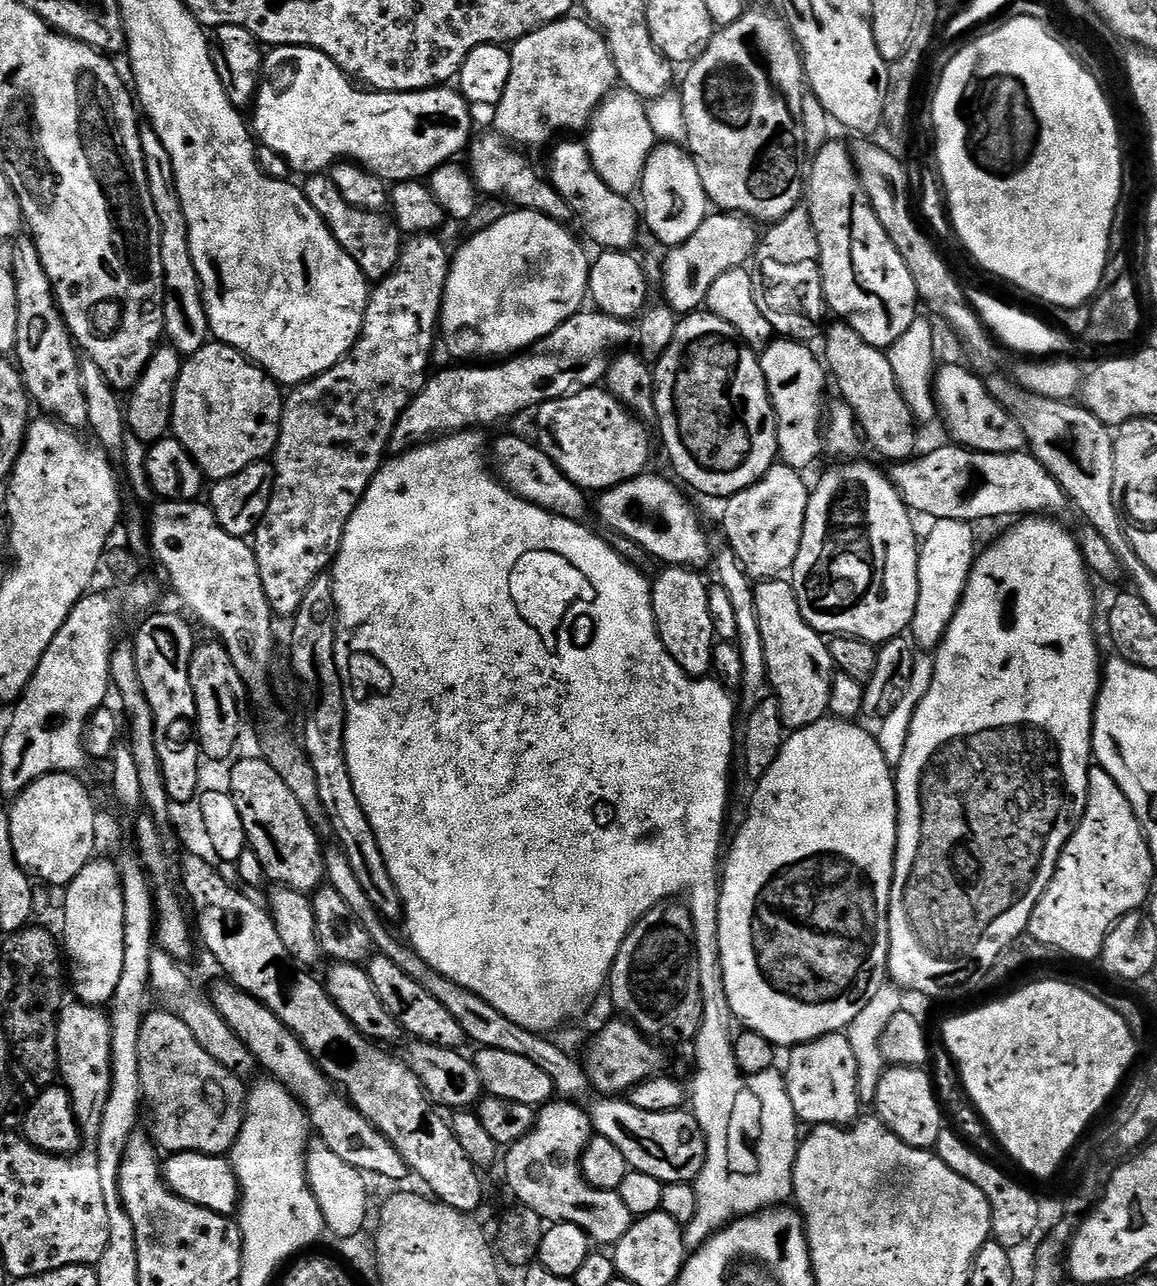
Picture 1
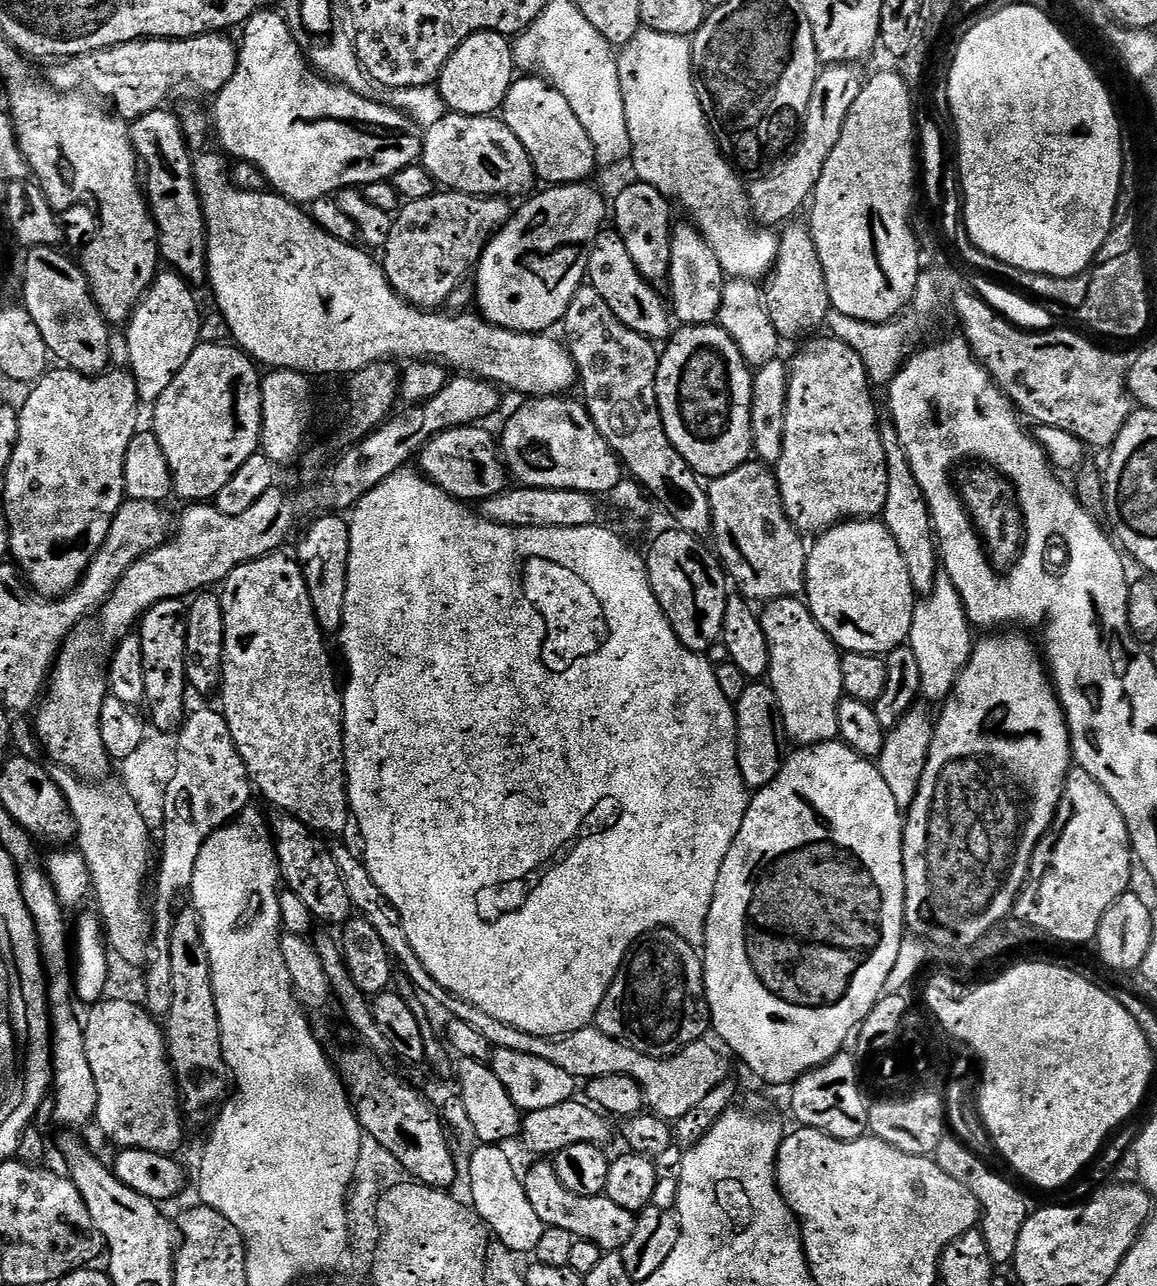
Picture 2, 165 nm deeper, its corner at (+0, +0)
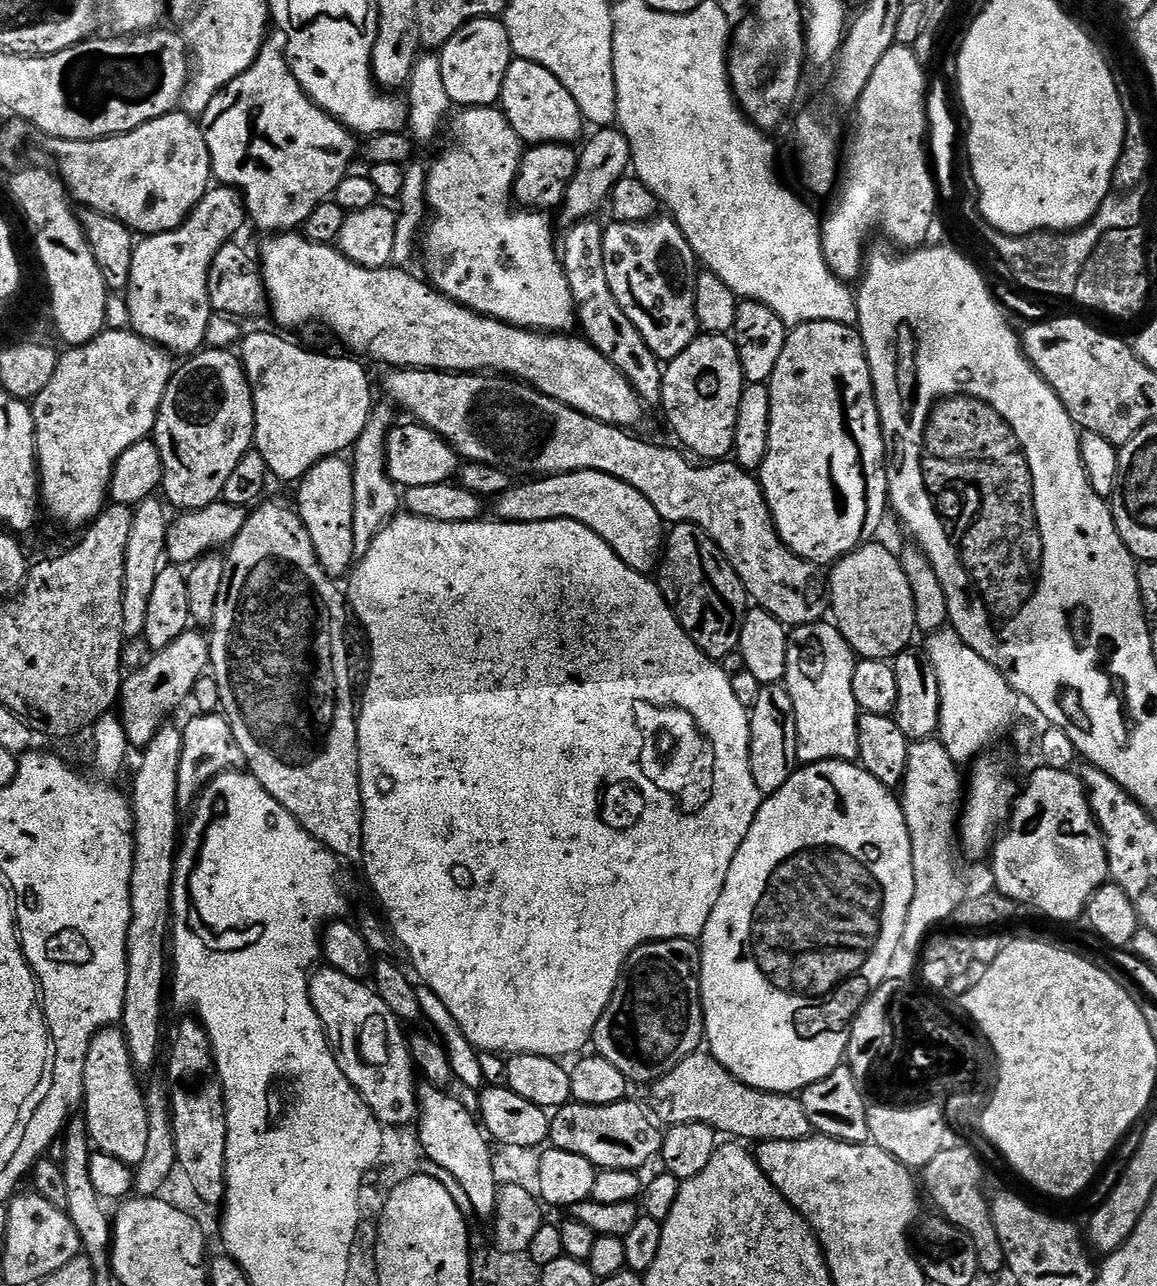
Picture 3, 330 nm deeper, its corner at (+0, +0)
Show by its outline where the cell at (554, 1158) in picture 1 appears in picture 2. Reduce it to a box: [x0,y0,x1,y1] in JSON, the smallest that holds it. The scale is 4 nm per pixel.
[522,1162,637,1252]

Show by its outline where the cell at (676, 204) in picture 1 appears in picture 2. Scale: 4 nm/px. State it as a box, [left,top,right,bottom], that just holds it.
[670,222,726,326]

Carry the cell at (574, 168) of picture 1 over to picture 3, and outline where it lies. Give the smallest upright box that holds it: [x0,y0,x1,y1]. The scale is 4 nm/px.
[498,59,586,146]

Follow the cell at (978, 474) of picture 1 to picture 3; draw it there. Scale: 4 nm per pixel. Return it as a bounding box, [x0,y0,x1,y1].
[758,322,890,566]

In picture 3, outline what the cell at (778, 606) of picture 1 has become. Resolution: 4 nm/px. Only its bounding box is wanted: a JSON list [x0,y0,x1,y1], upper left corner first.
[782,622,858,765]

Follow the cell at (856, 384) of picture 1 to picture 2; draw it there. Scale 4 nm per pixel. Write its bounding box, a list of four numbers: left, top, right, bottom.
[882,458,938,598]

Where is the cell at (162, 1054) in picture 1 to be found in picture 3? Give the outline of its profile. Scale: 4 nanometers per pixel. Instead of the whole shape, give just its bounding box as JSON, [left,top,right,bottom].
[82,1026,147,1166]

